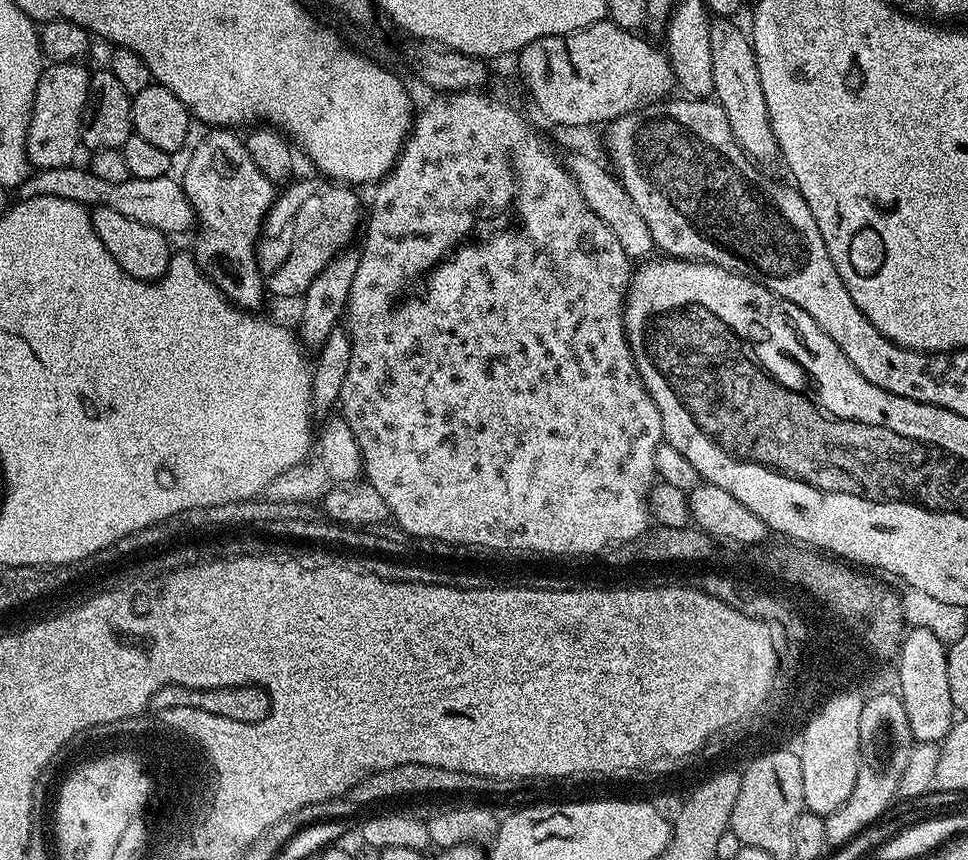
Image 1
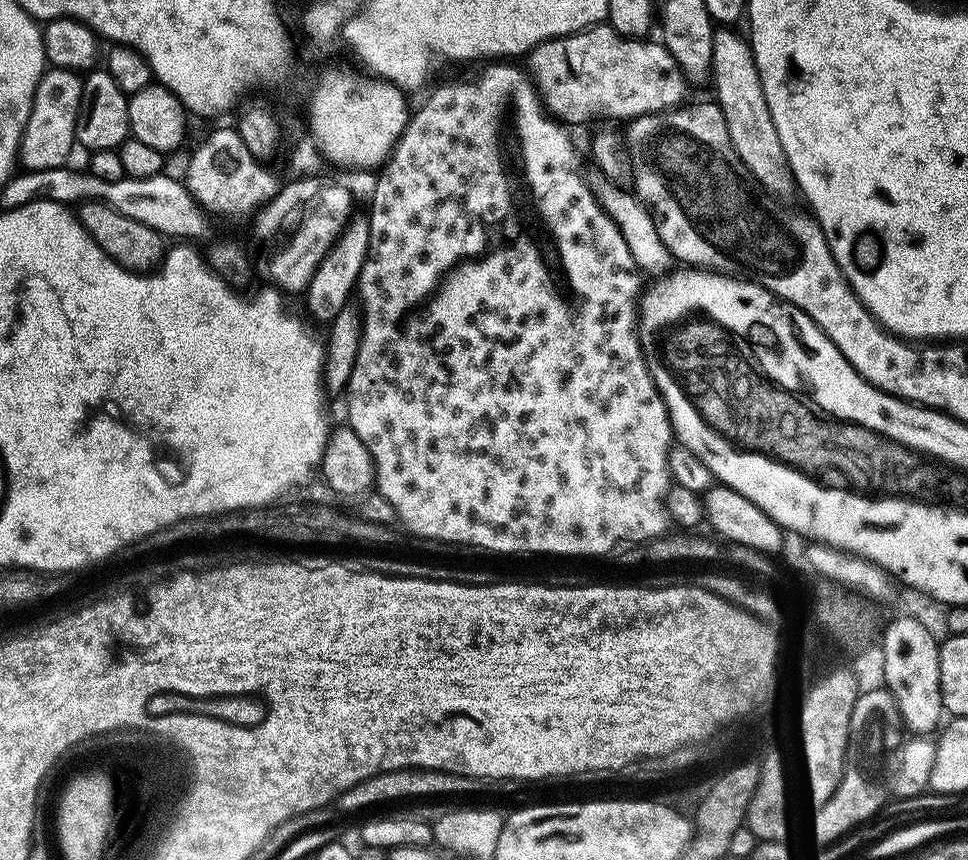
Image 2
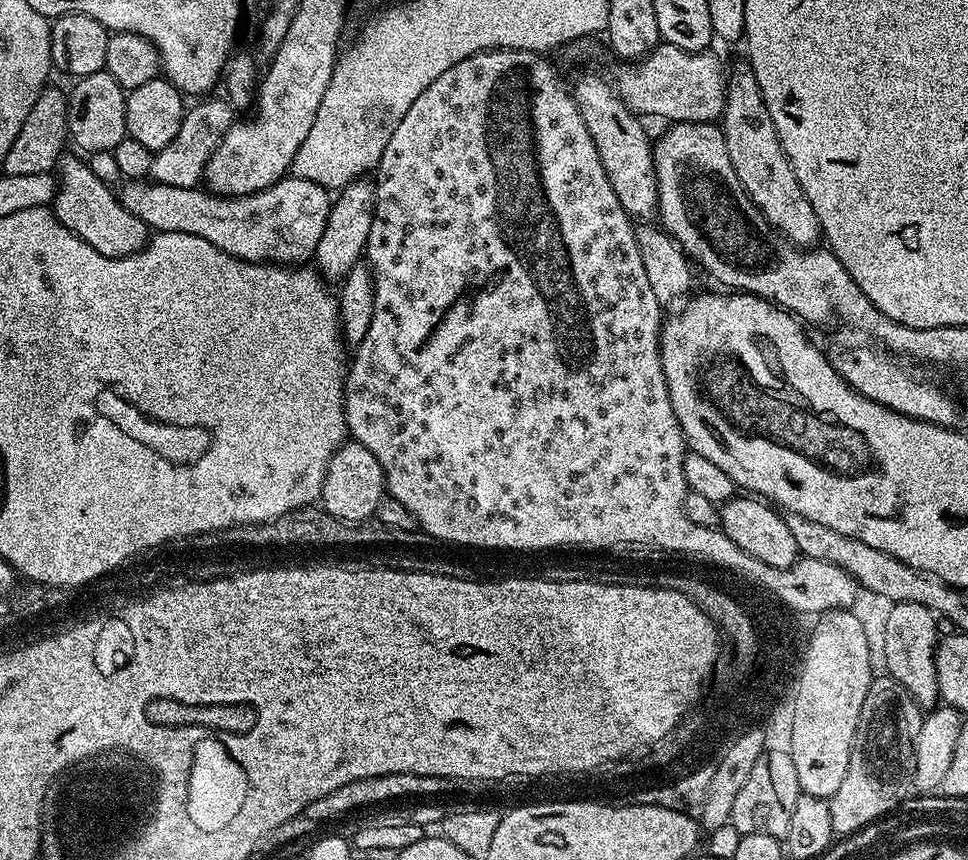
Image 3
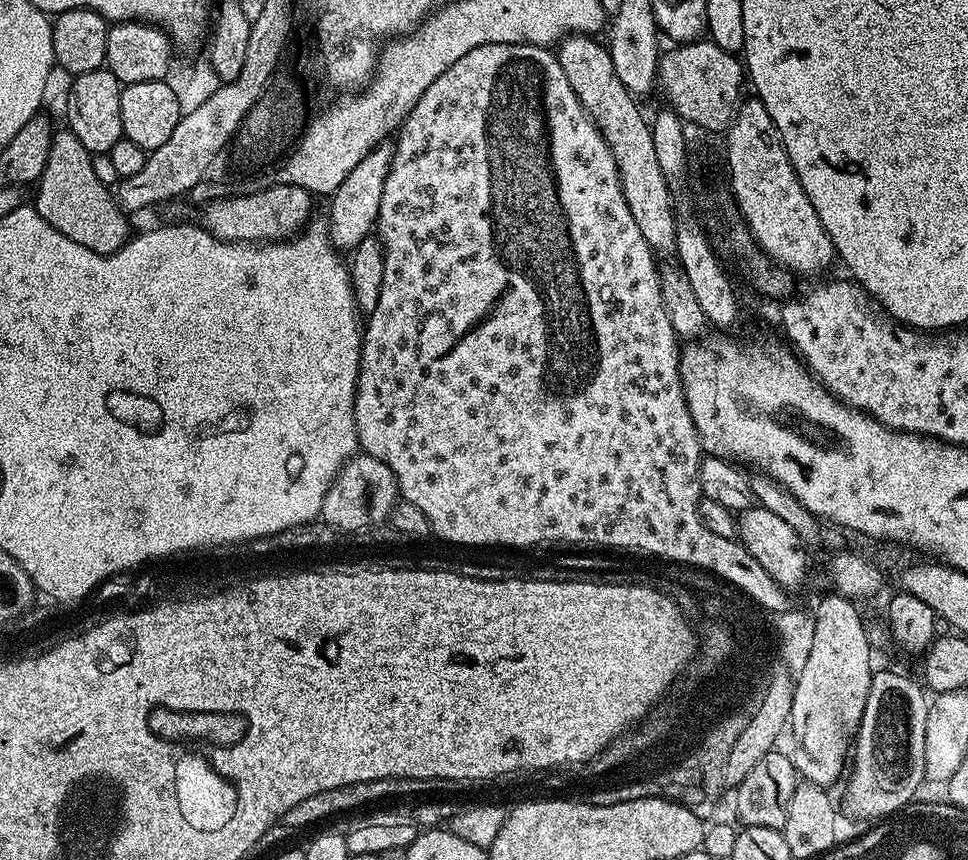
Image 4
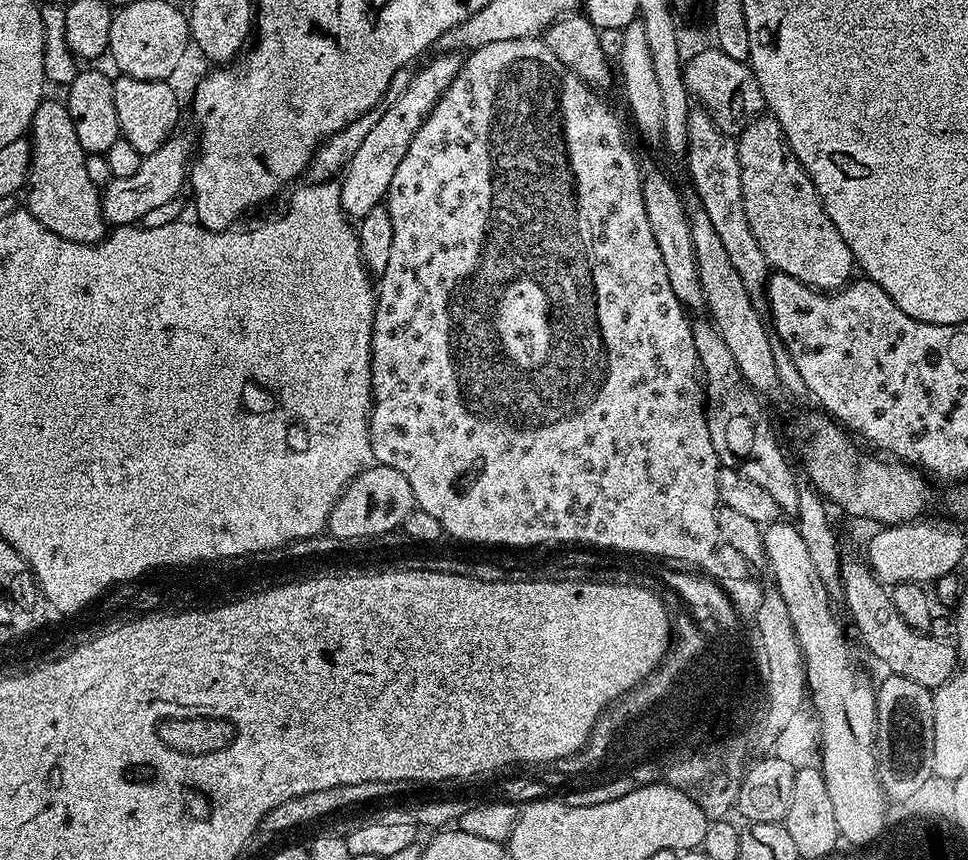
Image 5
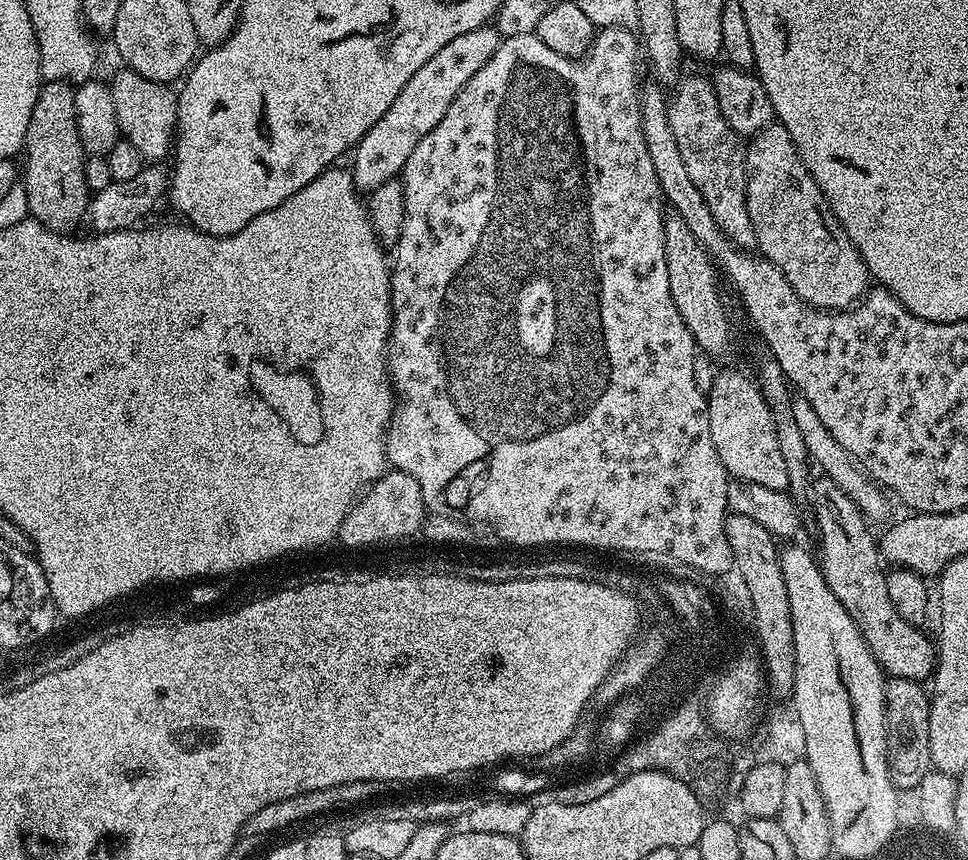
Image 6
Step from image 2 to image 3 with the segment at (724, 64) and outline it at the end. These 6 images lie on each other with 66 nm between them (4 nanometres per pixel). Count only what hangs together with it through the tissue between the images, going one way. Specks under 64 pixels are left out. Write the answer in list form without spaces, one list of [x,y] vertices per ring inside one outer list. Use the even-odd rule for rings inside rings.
[[[741,62],[733,72],[731,69],[727,77],[728,89],[722,127],[726,138],[726,150],[730,154],[730,162],[734,162],[734,174],[738,174],[738,182],[742,182],[754,206],[758,206],[758,210],[780,235],[797,246],[815,245],[822,236],[820,223],[814,214],[814,206],[810,206],[782,150],[778,130],[774,130],[770,110],[766,110],[766,102],[762,98],[758,78],[754,78],[751,67],[744,62]]]

